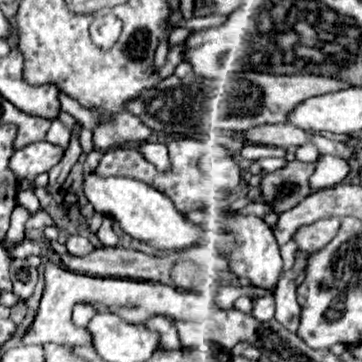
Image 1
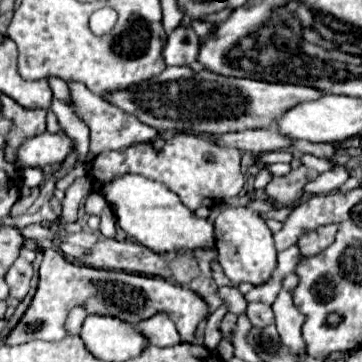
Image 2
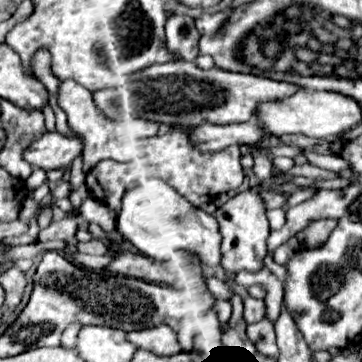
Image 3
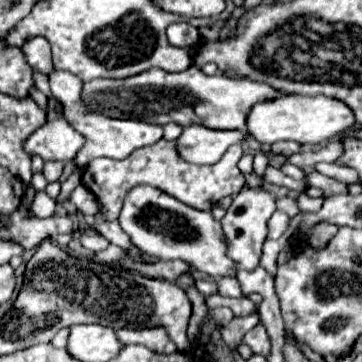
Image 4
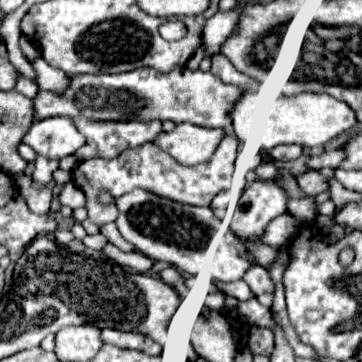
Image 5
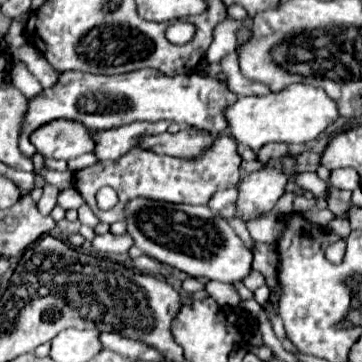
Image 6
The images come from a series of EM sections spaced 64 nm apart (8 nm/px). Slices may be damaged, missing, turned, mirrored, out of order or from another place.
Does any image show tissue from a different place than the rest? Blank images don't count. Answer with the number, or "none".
none

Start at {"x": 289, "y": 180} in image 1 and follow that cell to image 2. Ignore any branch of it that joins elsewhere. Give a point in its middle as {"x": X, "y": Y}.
{"x": 283, "y": 191}

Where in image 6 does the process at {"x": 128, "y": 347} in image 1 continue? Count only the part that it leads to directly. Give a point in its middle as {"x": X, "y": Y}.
{"x": 72, "y": 348}

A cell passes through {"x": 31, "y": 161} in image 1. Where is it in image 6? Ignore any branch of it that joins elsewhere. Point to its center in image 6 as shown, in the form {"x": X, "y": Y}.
{"x": 61, "y": 139}

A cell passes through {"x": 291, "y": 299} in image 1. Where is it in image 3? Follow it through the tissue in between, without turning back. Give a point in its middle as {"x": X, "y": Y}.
{"x": 295, "y": 357}

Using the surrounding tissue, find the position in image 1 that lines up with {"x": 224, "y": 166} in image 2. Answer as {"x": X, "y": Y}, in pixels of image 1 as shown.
{"x": 222, "y": 160}

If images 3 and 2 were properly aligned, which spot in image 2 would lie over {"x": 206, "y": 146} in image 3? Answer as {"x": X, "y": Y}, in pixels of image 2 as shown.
{"x": 208, "y": 152}

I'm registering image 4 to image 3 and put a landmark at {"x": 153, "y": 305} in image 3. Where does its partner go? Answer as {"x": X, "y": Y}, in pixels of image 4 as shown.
{"x": 151, "y": 299}

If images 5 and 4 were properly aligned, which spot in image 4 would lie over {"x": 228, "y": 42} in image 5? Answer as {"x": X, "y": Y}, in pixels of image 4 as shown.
{"x": 238, "y": 45}

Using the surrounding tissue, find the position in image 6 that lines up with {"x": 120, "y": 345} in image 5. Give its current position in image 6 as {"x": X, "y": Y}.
{"x": 128, "y": 348}

